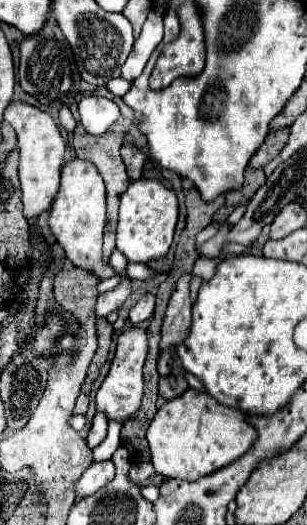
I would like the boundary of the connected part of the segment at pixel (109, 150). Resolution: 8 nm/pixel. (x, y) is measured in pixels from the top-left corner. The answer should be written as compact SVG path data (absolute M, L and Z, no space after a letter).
M97 87L97 89L91 91L91 93L109 97L109 99L113 99L115 103L119 103L119 107L121 107L121 119L119 119L105 135L93 137L93 135L85 133L85 129L83 129L81 125L77 125L75 131L73 131L73 147L75 147L77 157L91 161L91 163L99 169L99 173L101 173L101 177L103 177L103 181L105 181L105 187L107 187L107 225L105 225L105 239L103 239L103 261L107 263L109 257L111 257L111 253L113 253L113 249L115 249L115 229L117 229L119 197L121 197L121 193L123 193L123 191L127 189L127 185L129 185L129 177L127 177L127 171L125 171L125 163L123 163L123 159L121 159L121 155L119 155L119 149L123 147L123 137L125 137L125 133L135 125L135 113L121 101L121 97L109 93L109 89L105 89L105 87Z

